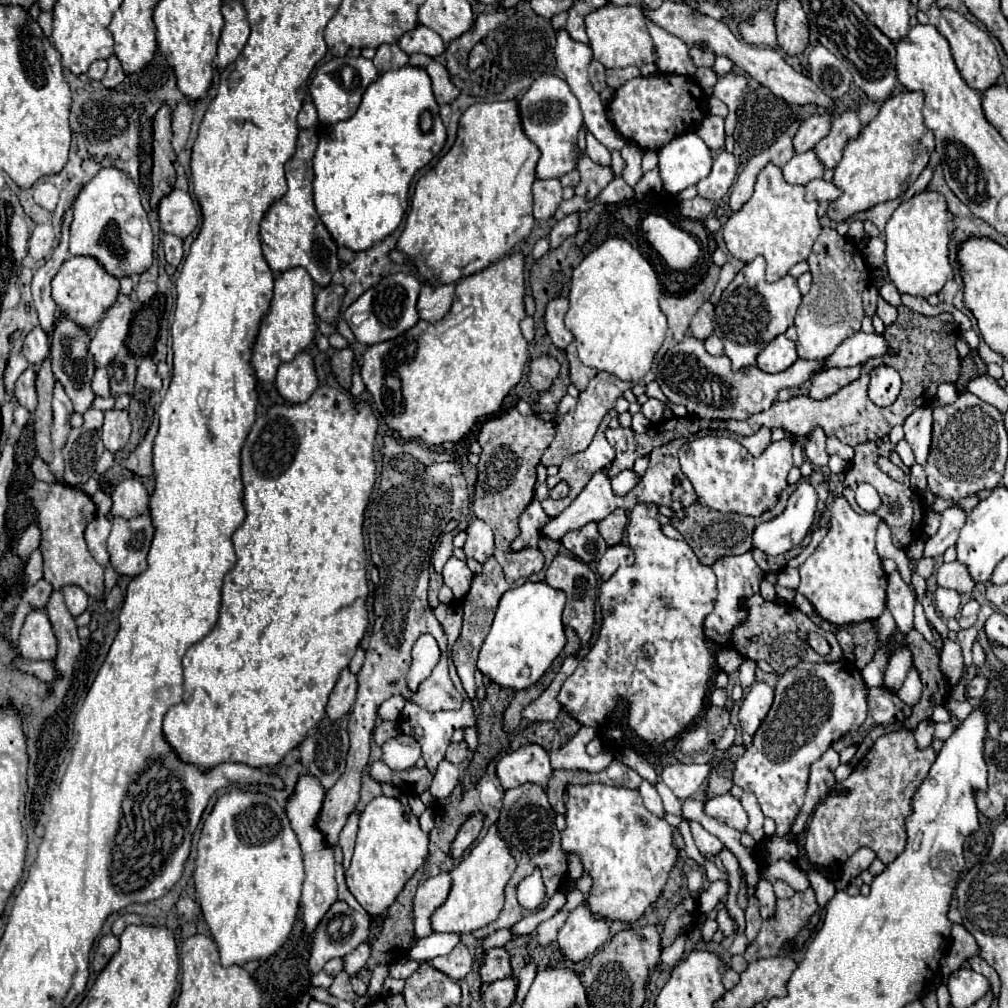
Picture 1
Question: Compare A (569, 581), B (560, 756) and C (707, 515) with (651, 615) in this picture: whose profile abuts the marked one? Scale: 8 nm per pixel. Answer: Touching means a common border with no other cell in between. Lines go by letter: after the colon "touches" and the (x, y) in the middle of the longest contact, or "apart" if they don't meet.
A: touches (597, 592)
B: touches (591, 726)
C: touches (695, 554)

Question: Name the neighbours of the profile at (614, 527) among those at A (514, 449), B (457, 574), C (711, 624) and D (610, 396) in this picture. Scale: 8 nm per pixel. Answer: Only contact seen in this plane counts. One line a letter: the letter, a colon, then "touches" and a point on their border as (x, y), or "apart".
A: apart
B: apart
C: apart
D: apart

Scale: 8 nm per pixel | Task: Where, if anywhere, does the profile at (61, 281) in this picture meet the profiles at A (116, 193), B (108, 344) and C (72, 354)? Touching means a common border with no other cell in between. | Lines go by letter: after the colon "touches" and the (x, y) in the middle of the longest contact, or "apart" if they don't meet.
A: touches (98, 263)
B: touches (109, 307)
C: touches (73, 319)

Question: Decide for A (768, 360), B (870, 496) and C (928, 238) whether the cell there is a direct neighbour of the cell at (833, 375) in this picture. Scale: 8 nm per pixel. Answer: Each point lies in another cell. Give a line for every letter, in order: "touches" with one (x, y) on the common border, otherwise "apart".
A: apart
B: apart
C: apart

